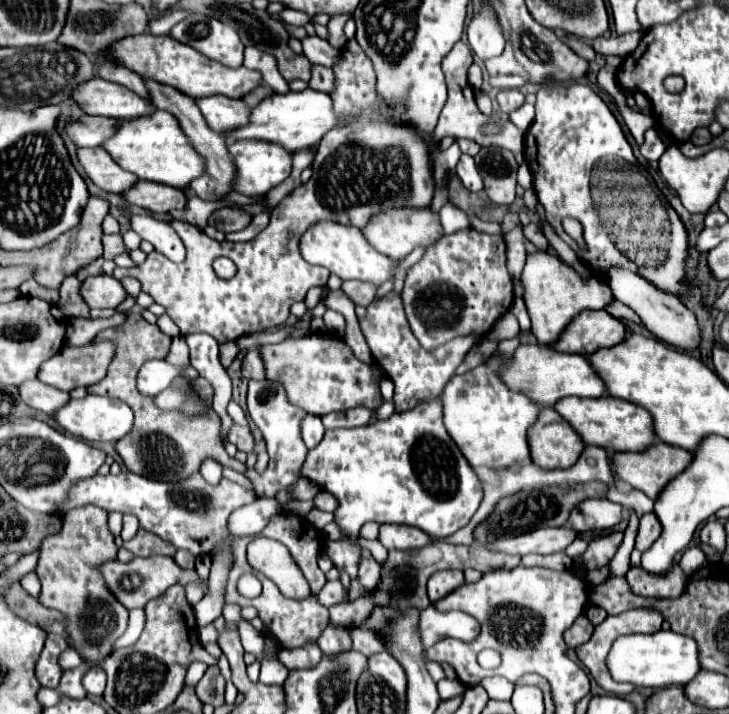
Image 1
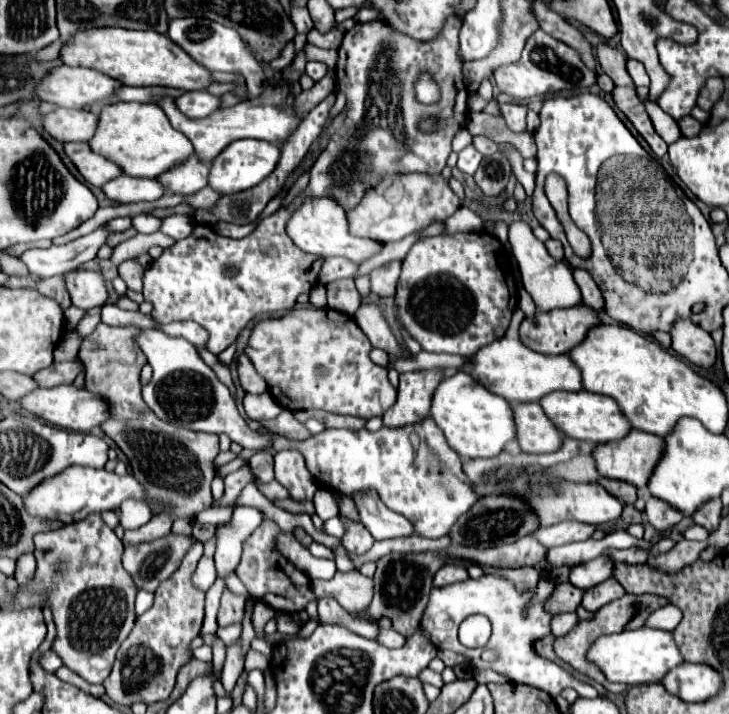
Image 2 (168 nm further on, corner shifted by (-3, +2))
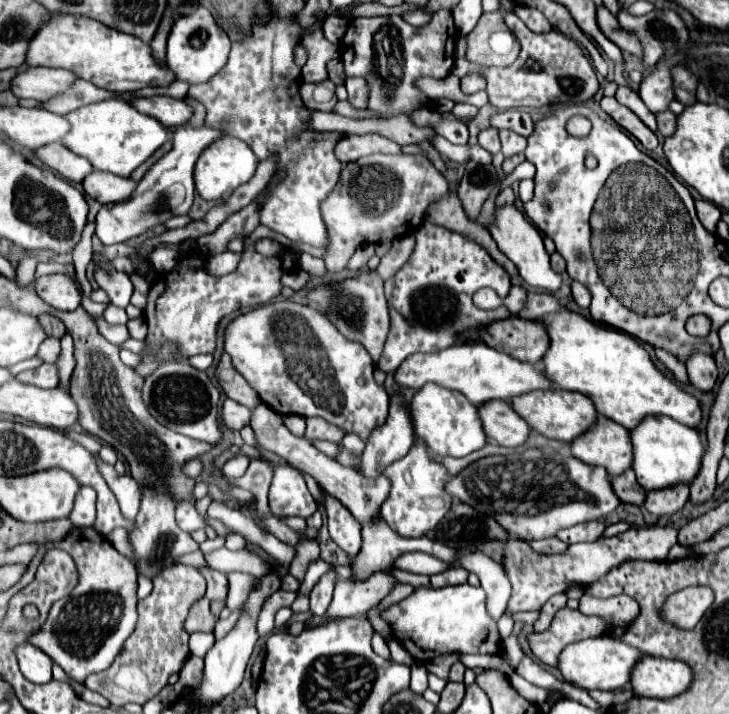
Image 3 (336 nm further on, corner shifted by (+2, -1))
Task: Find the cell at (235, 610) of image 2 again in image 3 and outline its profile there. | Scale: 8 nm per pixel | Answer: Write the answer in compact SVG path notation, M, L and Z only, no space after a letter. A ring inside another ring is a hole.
M201 570L201 574L205 576L207 580L207 598L209 600L225 600L227 598L227 590L229 590L229 584L227 584L227 576L217 572L217 570Z

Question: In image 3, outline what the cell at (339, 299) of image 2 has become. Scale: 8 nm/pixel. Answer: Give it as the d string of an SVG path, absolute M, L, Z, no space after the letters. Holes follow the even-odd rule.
M371 154L345 164L335 190L321 204L321 214L331 236L329 252L325 256L327 270L343 270L359 244L375 244L377 240L403 236L409 232L409 222L411 230L415 230L423 222L427 208L443 200L447 192L447 180L425 156Z

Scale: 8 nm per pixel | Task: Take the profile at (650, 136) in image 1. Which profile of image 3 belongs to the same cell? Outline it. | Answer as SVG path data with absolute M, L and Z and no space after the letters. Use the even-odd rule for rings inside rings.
M603 98L601 100L601 108L619 124L623 126L629 134L633 134L647 150L655 150L659 140L657 136L623 104L619 104L615 98Z

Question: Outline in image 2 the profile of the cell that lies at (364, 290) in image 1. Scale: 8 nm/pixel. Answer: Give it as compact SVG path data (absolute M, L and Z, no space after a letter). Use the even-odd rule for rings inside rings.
M390 261L370 273L372 279L372 291L380 297L392 297L396 293L396 283L400 277L400 265L402 261Z

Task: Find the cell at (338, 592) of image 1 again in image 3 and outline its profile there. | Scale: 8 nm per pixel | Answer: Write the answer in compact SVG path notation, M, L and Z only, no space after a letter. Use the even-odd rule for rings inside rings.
M377 572L361 582L339 578L329 604L329 616L365 616L365 612L377 606L395 584L395 578L383 572Z

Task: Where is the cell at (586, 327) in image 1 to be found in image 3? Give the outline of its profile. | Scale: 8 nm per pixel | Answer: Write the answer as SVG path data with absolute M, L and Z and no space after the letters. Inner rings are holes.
M511 316L507 320L499 320L483 332L479 332L483 344L507 352L509 356L537 364L547 354L549 348L549 332L541 320L525 320L519 316Z

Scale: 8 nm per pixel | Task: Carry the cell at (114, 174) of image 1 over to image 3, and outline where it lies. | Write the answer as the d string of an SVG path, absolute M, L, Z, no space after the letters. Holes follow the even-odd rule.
M61 142L41 146L37 150L37 156L47 168L55 170L57 174L61 174L65 180L69 180L73 184L81 184L85 180L85 176L89 176L95 170L87 158L73 154Z

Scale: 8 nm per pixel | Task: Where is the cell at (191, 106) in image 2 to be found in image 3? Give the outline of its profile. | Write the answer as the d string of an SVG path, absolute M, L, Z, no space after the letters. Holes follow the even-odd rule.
M173 96L137 98L137 100L133 100L133 106L139 108L139 112L157 118L167 128L187 124L193 116L193 108L185 100L179 100Z

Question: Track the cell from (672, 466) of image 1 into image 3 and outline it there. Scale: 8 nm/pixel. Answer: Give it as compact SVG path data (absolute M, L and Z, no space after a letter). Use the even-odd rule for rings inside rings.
M599 416L597 424L589 428L579 440L571 442L575 458L589 466L603 466L609 476L619 476L631 468L633 444L627 428L609 418Z

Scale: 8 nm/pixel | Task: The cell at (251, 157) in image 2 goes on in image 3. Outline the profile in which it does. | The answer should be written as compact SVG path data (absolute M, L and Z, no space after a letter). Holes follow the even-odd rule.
M223 136L215 144L211 144L197 160L195 166L195 188L203 200L223 200L241 184L249 182L257 170L259 160L253 156L251 148L233 136Z

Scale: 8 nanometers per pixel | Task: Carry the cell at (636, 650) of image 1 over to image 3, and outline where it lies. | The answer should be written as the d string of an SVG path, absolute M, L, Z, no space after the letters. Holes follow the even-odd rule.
M599 636L587 638L569 644L559 656L559 672L563 674L565 682L577 684L581 688L597 688L597 690L621 690L625 684L631 682L631 672L635 664L643 658L643 652L635 650L631 644L623 644L619 638L613 636Z

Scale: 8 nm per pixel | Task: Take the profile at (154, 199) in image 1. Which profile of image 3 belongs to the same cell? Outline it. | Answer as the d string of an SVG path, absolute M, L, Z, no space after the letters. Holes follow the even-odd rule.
M95 170L83 180L85 192L101 204L115 204L127 200L133 194L135 186L137 182L133 178L121 178L99 170Z

